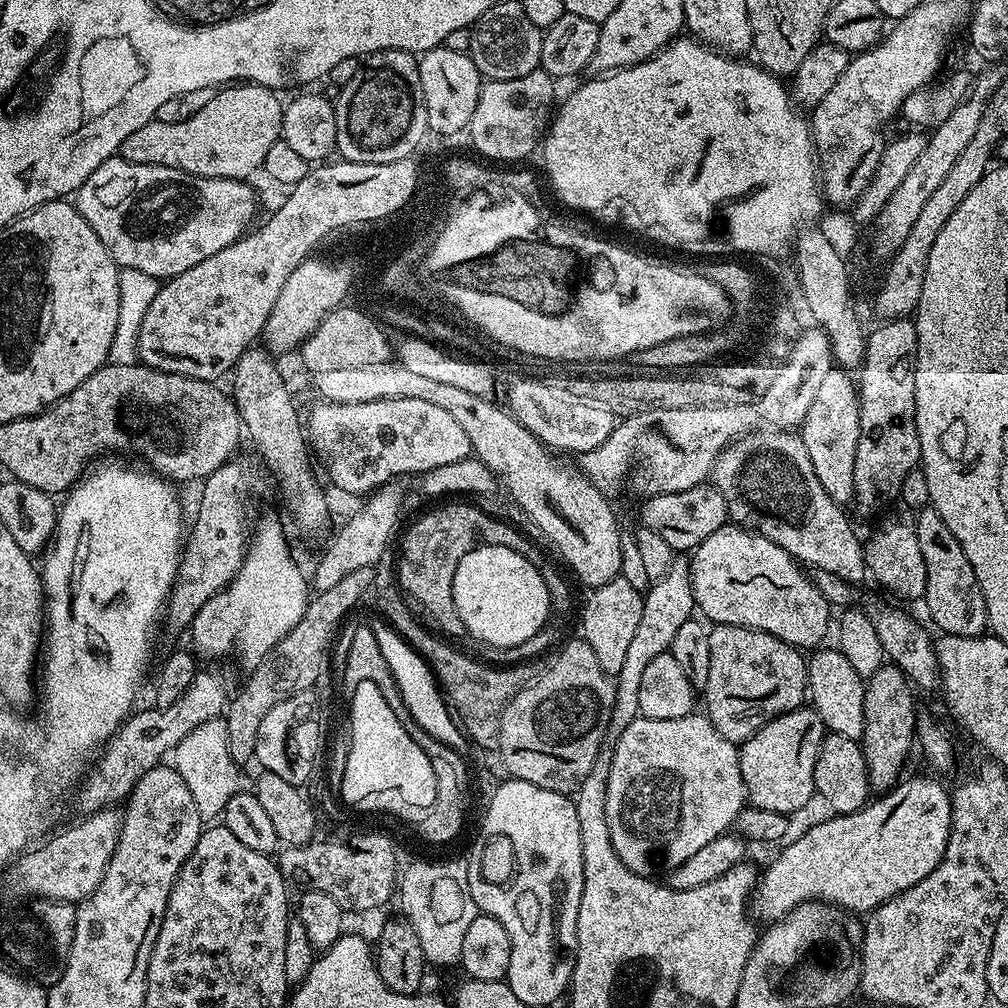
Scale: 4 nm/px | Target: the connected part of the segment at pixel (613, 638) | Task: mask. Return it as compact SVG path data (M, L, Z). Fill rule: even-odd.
M622 575L591 589L587 595L584 613L580 616L580 628L584 631L581 632L582 639L588 643L590 650L594 650L594 658L598 658L598 666L602 666L602 670L610 674L618 673L622 670L622 662L626 662L626 649L630 647L642 618L643 595L634 590L634 586L630 586Z

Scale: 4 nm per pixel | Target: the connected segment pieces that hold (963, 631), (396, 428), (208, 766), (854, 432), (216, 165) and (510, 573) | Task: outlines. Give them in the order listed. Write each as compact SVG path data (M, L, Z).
M932 507L921 508L915 513L916 529L918 530L918 547L922 549L922 559L926 561L926 590L922 597L922 604L928 607L928 616L941 629L945 636L983 636L988 628L988 615L986 602L978 582L974 578L974 570L962 546L958 546L958 538L950 534L946 522L935 512Z
M382 398L376 402L316 402L312 413L306 416L306 439L313 449L328 455L328 476L344 492L363 497L383 488L395 476L415 477L438 466L450 466L450 462L467 460L473 455L466 430L447 410L434 406L434 402L422 402L422 398Z
M222 718L202 722L202 726L194 726L194 730L190 730L190 734L186 734L182 742L178 742L170 760L176 772L182 774L182 782L186 782L186 787L190 789L201 822L219 821L230 798L245 791L244 776L240 773L241 765L230 758L230 742L226 742L226 722Z
M833 366L830 374L822 381L813 405L806 412L804 423L800 425L798 434L810 453L810 463L814 465L814 474L818 474L818 482L822 482L822 490L834 498L841 506L853 503L854 490L854 454L858 454L858 438L860 437L860 397L855 381L847 371Z
M240 82L235 86L224 86L219 89L193 116L185 120L164 120L157 118L142 130L134 130L126 142L122 142L119 155L135 164L153 164L166 166L174 170L188 172L191 176L206 178L226 178L227 180L244 180L252 171L263 169L266 153L270 146L281 139L282 122L284 121L284 104L271 88L263 88L260 84Z
M481 544L462 558L454 570L453 598L465 633L493 648L516 649L526 638L534 638L552 610L543 571L518 550L497 544Z

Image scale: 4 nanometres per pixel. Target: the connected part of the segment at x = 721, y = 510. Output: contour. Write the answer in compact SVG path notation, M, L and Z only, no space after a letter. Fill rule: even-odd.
M711 482L699 484L690 490L678 490L674 494L659 492L657 496L647 497L641 504L644 504L640 508L640 516L644 519L641 520L643 527L654 530L654 534L658 534L666 542L666 546L670 546L673 553L676 554L691 553L702 542L706 542L706 538L710 538L710 534L714 534L714 530L725 527L729 523L726 498Z

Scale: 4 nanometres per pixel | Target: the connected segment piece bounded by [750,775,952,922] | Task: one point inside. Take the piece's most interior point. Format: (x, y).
(858, 860)

